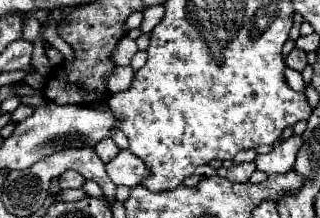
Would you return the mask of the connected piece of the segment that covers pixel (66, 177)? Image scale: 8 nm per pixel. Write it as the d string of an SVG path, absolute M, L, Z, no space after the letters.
M66 171L64 175L60 175L60 187L62 189L80 189L84 185L84 177L80 173L72 173L72 171Z

